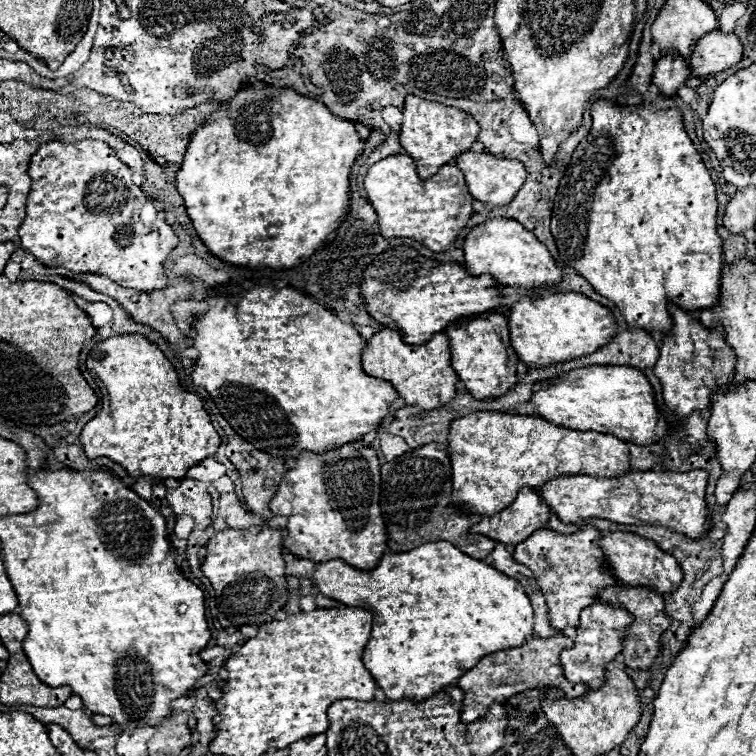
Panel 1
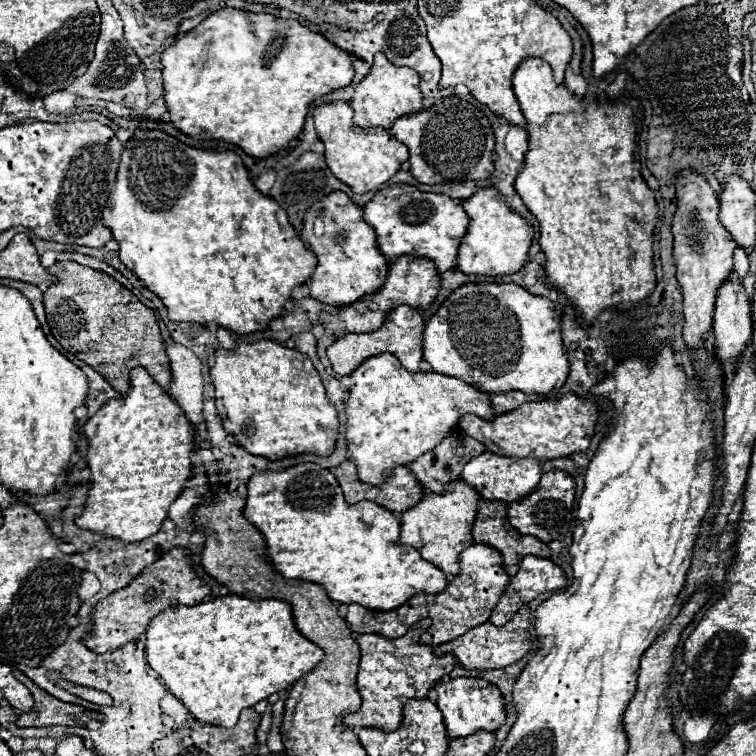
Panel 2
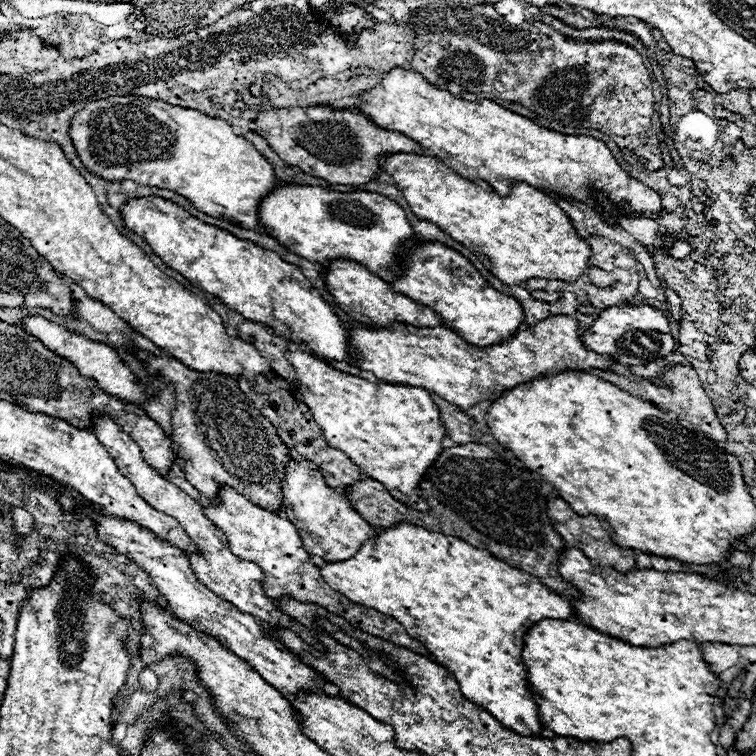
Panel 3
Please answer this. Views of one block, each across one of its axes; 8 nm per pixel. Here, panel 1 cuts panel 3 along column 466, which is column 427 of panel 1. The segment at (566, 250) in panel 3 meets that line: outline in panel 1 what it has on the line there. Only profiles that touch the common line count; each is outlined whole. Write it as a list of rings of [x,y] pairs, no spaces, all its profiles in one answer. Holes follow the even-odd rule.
[[[388,156],[368,170],[364,188],[380,218],[378,224],[384,238],[412,238],[432,252],[446,252],[474,212],[474,198],[466,188],[464,174],[454,164],[446,164],[432,178],[420,180],[410,156]]]

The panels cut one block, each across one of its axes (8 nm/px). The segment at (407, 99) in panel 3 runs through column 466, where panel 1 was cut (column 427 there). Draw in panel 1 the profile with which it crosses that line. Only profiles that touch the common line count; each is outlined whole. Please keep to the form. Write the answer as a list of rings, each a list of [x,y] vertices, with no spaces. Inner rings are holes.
[[[412,94],[404,102],[400,144],[406,150],[406,154],[414,158],[418,176],[422,180],[432,178],[434,172],[438,172],[440,166],[446,166],[448,162],[452,162],[454,156],[468,152],[472,148],[472,144],[476,142],[478,132],[480,132],[480,126],[476,124],[476,120],[458,108],[450,108],[450,106],[442,106],[438,102],[422,100]]]

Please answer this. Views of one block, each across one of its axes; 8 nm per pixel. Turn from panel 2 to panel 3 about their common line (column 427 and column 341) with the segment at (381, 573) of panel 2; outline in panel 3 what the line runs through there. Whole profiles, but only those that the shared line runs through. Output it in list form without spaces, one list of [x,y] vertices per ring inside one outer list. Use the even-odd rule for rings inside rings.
[[[400,522],[392,528],[382,528],[374,540],[360,546],[356,556],[342,562],[326,562],[318,566],[326,584],[340,594],[366,608],[376,608],[404,624],[406,632],[424,644],[430,658],[444,666],[460,684],[460,692],[472,704],[484,708],[506,728],[524,734],[540,736],[542,724],[538,720],[536,704],[526,686],[526,668],[522,664],[522,636],[526,628],[544,618],[570,620],[574,610],[568,600],[550,592],[532,574],[510,568],[502,560],[494,560],[486,550],[472,548],[470,544],[444,534],[432,534],[420,526]]]

